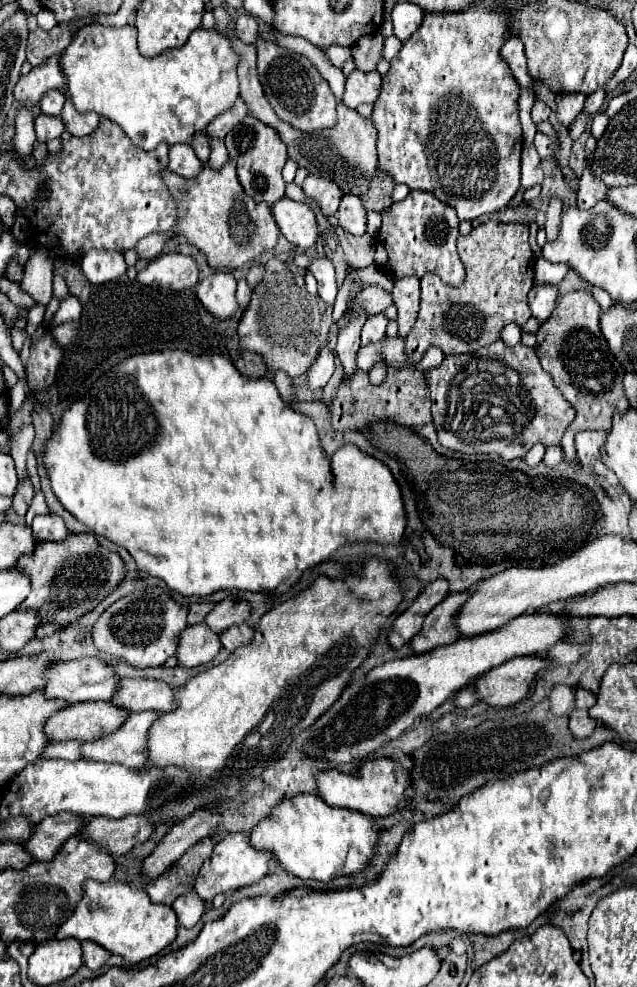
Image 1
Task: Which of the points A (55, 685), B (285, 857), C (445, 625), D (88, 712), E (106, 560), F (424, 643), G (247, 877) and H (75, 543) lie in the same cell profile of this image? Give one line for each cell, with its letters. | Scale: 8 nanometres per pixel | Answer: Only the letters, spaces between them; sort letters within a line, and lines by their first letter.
A
B
C F
D
E H
G

